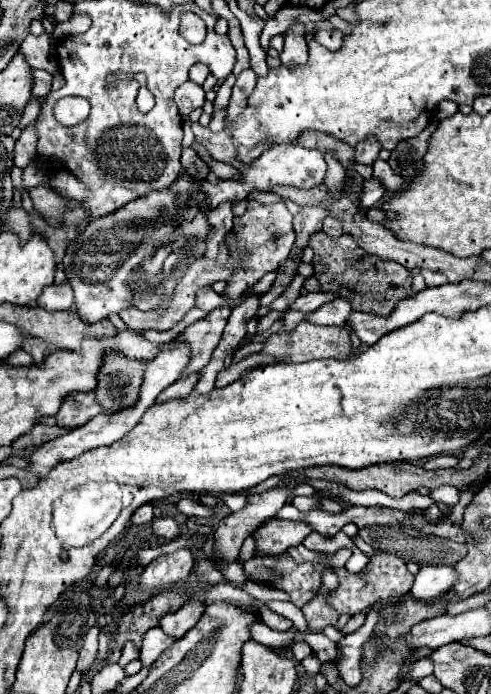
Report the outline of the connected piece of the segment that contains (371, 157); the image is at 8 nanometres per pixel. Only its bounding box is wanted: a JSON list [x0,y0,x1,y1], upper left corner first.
[356,139,382,165]

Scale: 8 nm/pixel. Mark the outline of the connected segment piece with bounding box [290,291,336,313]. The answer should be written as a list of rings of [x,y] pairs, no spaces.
[[[306,293],[306,295],[300,295],[292,305],[290,305],[290,309],[300,309],[300,311],[314,311],[314,309],[318,309],[320,305],[324,305],[324,303],[328,303],[328,301],[332,301],[332,299],[336,299],[336,295],[332,295],[332,293]]]

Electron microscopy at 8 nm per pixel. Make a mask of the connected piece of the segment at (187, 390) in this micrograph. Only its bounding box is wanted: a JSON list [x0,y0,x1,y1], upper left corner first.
[156,375,198,403]

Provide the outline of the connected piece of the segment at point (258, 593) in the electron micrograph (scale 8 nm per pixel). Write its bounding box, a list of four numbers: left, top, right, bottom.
[242,581,290,602]

